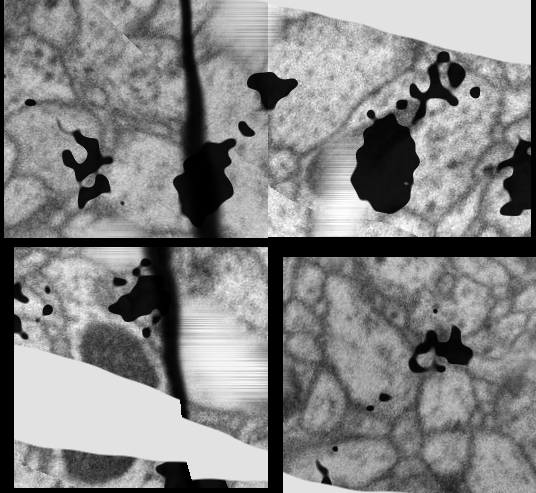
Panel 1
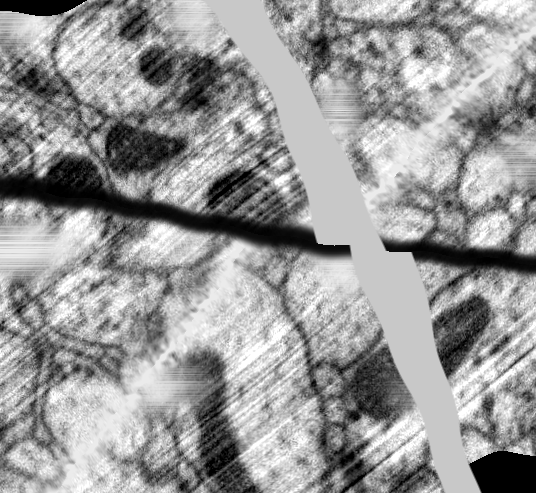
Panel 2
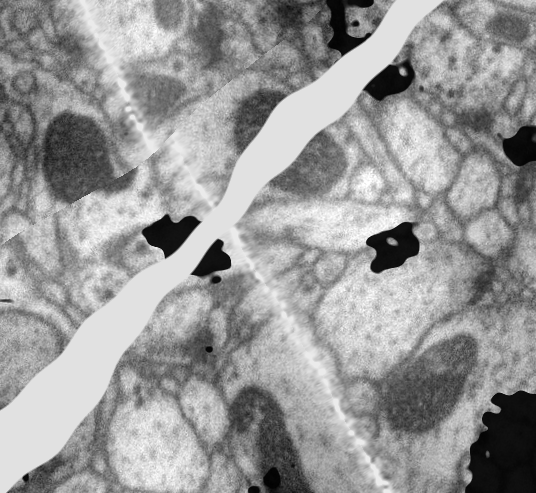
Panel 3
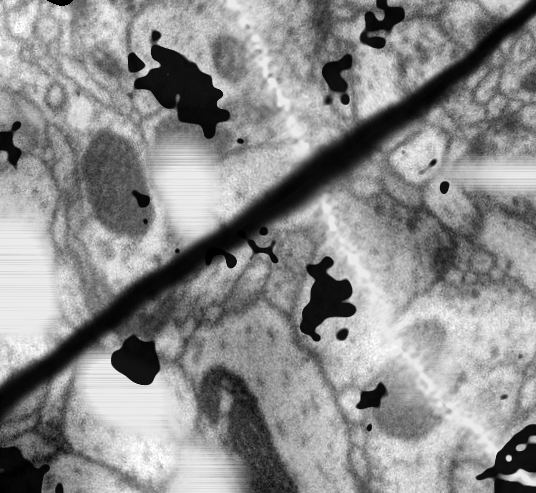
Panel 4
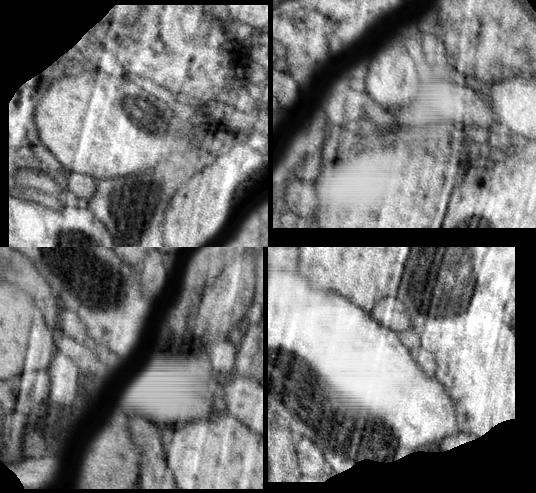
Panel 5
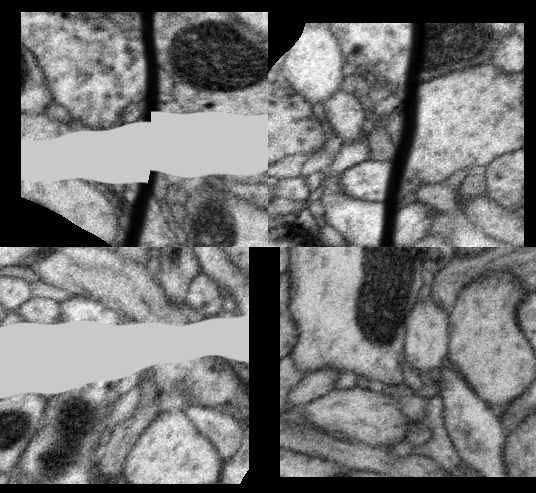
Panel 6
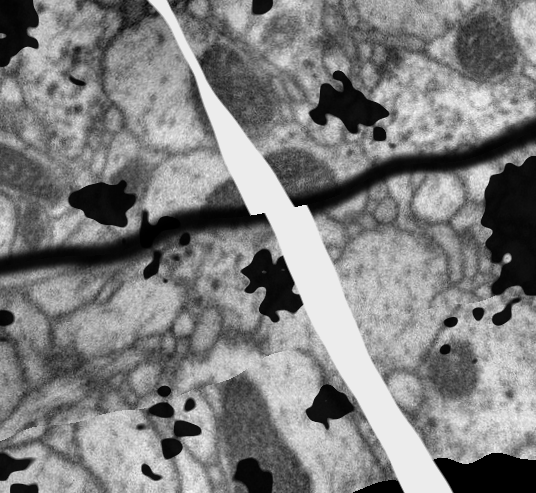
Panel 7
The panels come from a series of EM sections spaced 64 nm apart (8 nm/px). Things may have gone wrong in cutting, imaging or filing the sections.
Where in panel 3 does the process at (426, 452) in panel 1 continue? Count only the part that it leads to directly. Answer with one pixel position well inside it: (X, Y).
(488, 235)

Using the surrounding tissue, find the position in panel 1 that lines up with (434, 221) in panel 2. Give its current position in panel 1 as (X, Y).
(392, 452)

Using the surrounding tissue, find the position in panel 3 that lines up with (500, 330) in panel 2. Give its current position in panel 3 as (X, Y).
(491, 361)

